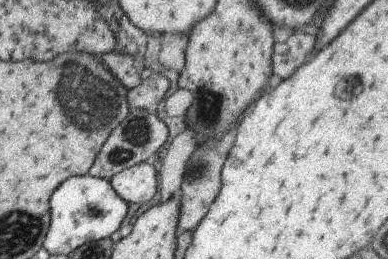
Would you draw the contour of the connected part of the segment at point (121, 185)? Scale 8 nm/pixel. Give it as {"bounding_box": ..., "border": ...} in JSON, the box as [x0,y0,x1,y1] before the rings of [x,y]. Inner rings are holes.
{"bounding_box":[109,161,156,203],"border":[[[151,161],[140,162],[115,173],[109,182],[126,203],[148,203],[156,193],[156,171]]]}

